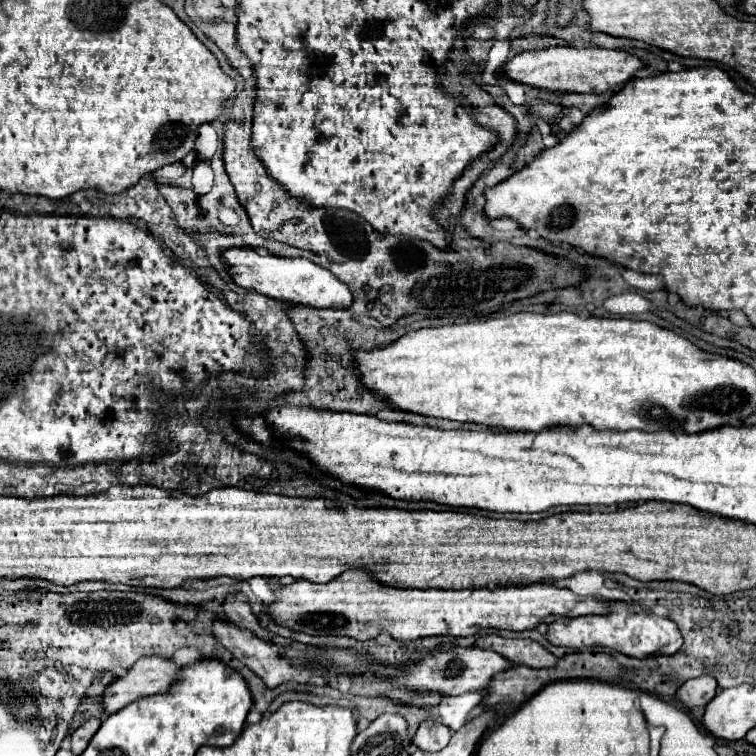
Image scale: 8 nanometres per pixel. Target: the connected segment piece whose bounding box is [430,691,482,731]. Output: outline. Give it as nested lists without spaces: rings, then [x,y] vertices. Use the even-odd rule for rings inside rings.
[[[478,691],[454,695],[454,697],[444,697],[440,701],[440,705],[436,705],[432,709],[430,715],[440,717],[446,727],[450,727],[452,731],[458,731],[468,721],[470,711],[474,707],[478,707],[480,703],[482,703],[482,693],[478,693]]]

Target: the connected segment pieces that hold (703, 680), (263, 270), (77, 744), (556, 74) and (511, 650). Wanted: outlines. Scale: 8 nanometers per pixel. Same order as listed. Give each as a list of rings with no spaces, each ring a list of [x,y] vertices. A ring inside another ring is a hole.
[[[700,675],[696,679],[686,681],[678,689],[678,697],[686,707],[698,707],[698,705],[708,705],[718,691],[718,681],[712,675]]]
[[[236,247],[224,251],[224,259],[228,263],[228,269],[236,281],[236,285],[244,289],[258,291],[264,297],[282,301],[286,305],[308,305],[308,307],[350,307],[354,301],[354,295],[346,283],[336,279],[328,269],[308,261],[308,259],[286,259],[276,255],[258,255],[250,247]]]
[[[88,719],[82,727],[78,727],[74,733],[72,733],[72,737],[70,737],[70,749],[74,751],[74,755],[80,755],[86,747],[88,747],[88,743],[90,743],[90,739],[94,737],[94,733],[100,729],[100,719]]]
[[[548,47],[538,51],[524,51],[514,59],[506,61],[504,73],[518,83],[540,87],[546,91],[570,91],[570,93],[606,93],[614,91],[618,85],[628,83],[636,71],[644,69],[646,63],[622,49],[576,49],[576,47]]]
[[[486,635],[476,639],[476,647],[492,649],[510,659],[514,665],[554,667],[558,663],[558,659],[548,649],[532,639],[504,639],[500,635]]]

